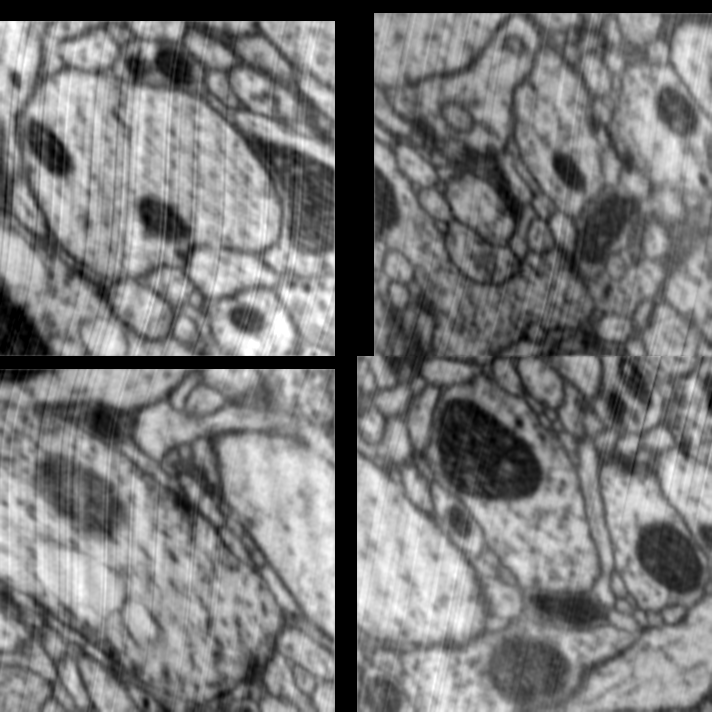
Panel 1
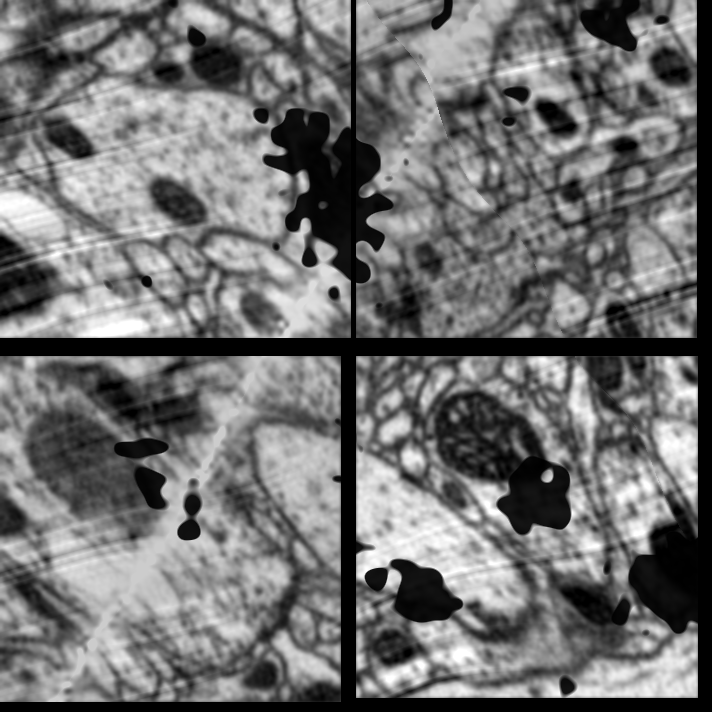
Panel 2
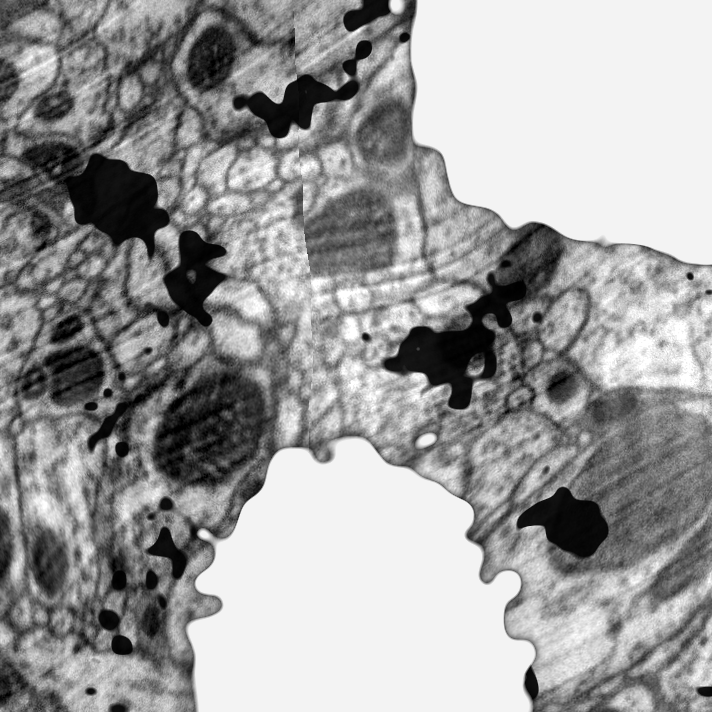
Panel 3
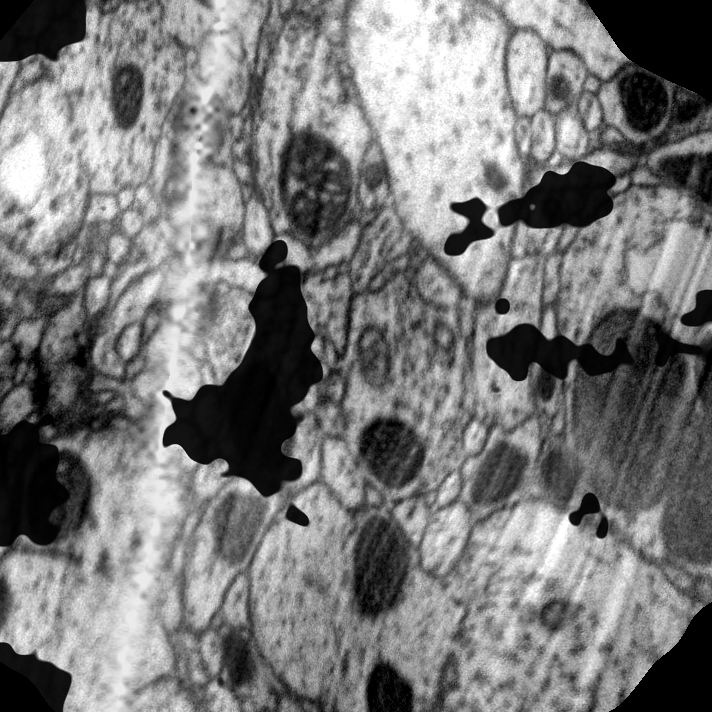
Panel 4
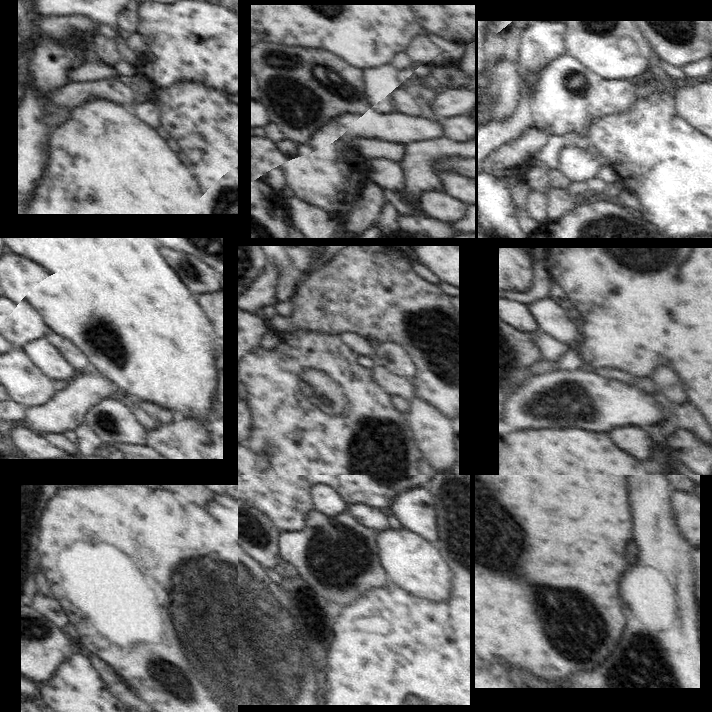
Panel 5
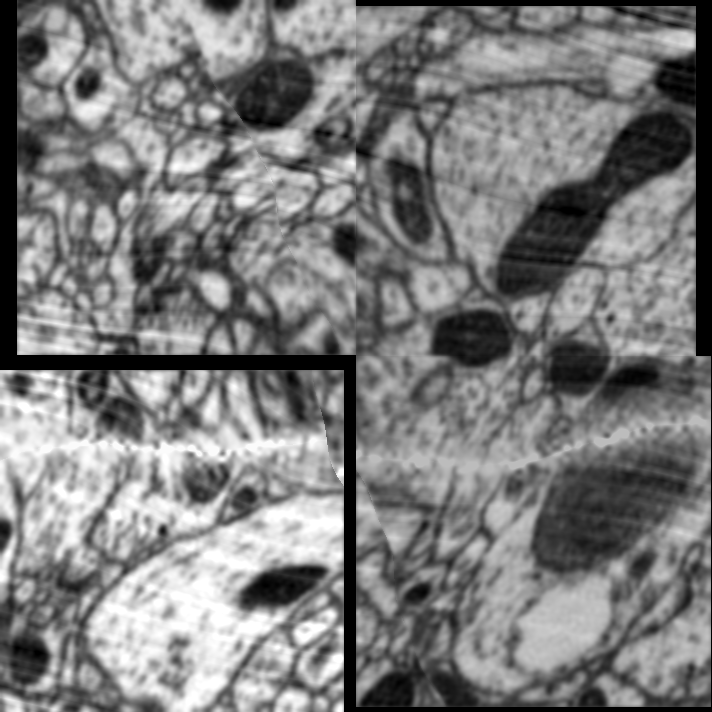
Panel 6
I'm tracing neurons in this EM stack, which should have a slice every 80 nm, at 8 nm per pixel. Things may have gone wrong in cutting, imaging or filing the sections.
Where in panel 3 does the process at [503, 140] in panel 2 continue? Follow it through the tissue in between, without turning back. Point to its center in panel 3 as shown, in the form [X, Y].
[211, 172]

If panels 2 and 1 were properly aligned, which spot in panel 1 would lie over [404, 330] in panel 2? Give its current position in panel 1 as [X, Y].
[416, 349]

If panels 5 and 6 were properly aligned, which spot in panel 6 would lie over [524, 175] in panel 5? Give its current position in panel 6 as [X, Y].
[171, 137]

